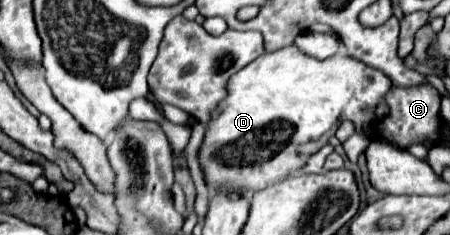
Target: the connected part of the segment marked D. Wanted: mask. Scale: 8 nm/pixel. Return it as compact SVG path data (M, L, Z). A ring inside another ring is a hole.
M290 46L258 56L228 80L226 98L218 104L210 120L204 124L206 132L202 146L198 150L198 160L208 190L232 198L246 196L250 200L254 192L264 190L266 186L278 180L284 180L296 170L300 172L308 162L308 158L312 156L312 150L318 152L336 132L342 120L352 120L356 132L370 134L376 124L374 110L390 88L392 80L384 72L342 54L334 54L326 60L316 60L300 52L296 46Z

